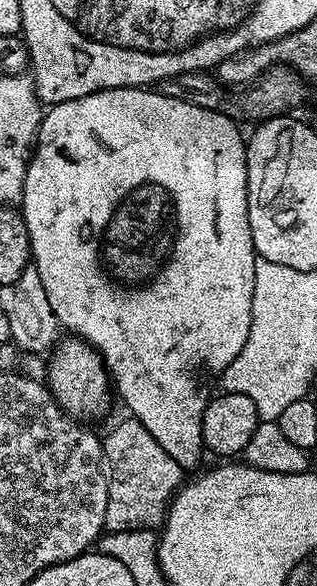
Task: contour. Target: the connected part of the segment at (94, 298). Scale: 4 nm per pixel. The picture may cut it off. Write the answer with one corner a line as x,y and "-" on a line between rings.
123,86
113,90
99,90
93,94
87,94
74,100
66,100
62,104
51,107
40,119
40,129
36,132
34,143
34,153
28,160
28,171
24,177
24,193
20,195
19,205
22,207
24,223
30,236
30,248
32,249
30,258
36,266
42,285
46,290
47,299
50,300
50,307
57,317
59,325
63,327
69,335
83,338
89,342
95,350
100,351
100,357
104,360
104,366
108,369
111,385
120,393
122,401
128,405
127,413
143,424
147,432
154,436
166,450
170,459
176,461
184,472
195,471
196,465
200,462
200,457
206,454
204,437
202,436
202,416
206,412
210,401
207,386
212,381
219,379
224,370
232,363
234,356
242,352
242,344
246,344
246,336
250,336
250,324
252,323
252,305
254,304
254,264
257,260
257,252
250,236
250,220
248,219
248,173
246,172
246,138
240,135
240,130
224,114
219,114
219,109
198,106
195,102
183,102
177,98
171,98
165,94
157,92
152,88
137,88
135,86

